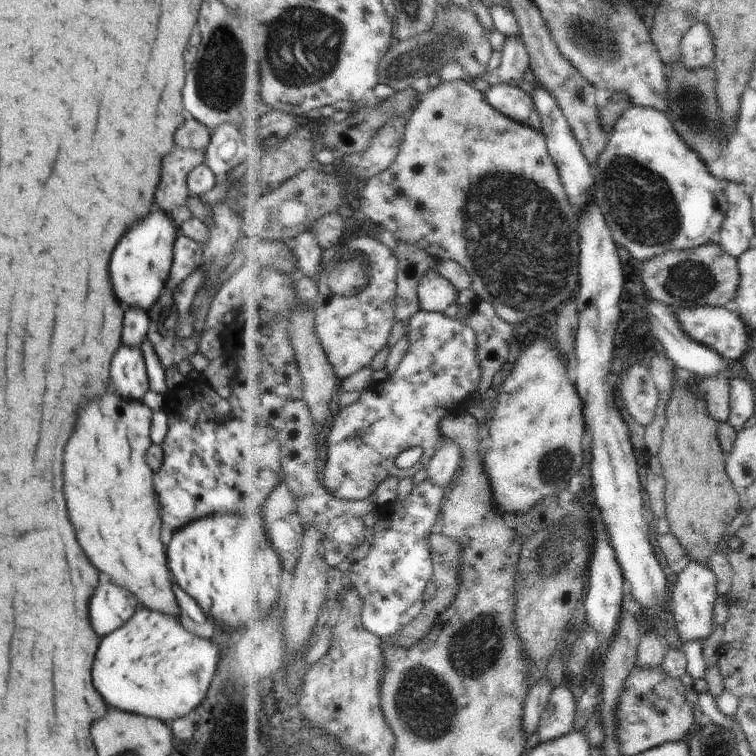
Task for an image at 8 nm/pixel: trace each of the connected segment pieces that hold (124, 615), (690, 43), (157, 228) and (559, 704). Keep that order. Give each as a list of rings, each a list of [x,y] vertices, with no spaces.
[[[100,582],[90,598],[90,626],[96,636],[106,636],[123,626],[140,608],[138,600],[124,588]]]
[[[692,24],[682,46],[681,58],[690,71],[712,67],[715,57],[714,37],[707,24]]]
[[[162,211],[148,214],[144,220],[134,224],[118,242],[112,252],[110,262],[110,278],[114,284],[114,292],[118,300],[146,308],[146,312],[154,306],[167,288],[167,281],[173,264],[174,244],[180,228],[176,228],[170,214]]]
[[[566,686],[558,687],[548,702],[539,727],[540,742],[548,743],[570,735],[578,714],[576,694]]]

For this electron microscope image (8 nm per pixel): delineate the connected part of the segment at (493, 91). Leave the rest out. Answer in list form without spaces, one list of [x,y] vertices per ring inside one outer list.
[[[501,82],[492,85],[485,94],[497,110],[504,111],[506,115],[529,126],[543,128],[543,121],[533,98],[518,85]]]

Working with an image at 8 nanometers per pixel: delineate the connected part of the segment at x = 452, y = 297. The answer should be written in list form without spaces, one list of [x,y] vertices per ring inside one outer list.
[[[431,269],[422,280],[419,296],[423,309],[445,313],[454,302],[458,302],[459,290],[437,269]]]

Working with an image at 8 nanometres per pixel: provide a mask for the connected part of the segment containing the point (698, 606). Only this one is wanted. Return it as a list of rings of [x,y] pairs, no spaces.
[[[690,561],[682,574],[679,575],[672,591],[674,617],[684,645],[692,640],[705,642],[712,634],[712,608],[714,608],[714,600],[716,600],[716,576],[714,576],[714,572],[704,563]]]

